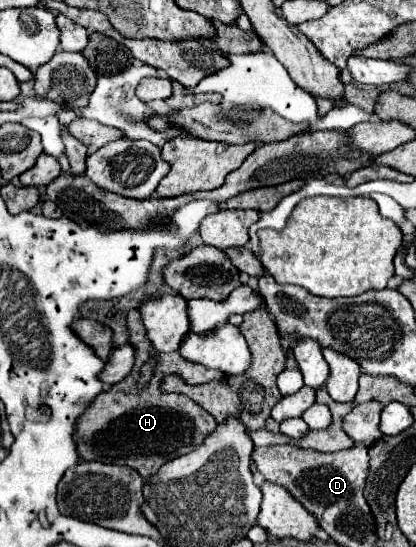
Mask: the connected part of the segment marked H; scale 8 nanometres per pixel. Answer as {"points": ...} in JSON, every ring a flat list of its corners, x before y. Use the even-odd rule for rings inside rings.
{"points":[[138,311,128,313,128,327,130,327,130,345,134,345,136,349,132,373,124,381,112,385,112,389,100,393,96,401,92,401,84,417,80,417,78,421,76,443,78,443,78,453,80,457,84,457,84,461,104,461,104,463,128,465,136,469,144,479,148,479,166,461,172,461,180,455,194,451,218,427,216,419,192,399,180,393,162,393,160,381,166,375,176,373,184,377,188,383,208,383,208,381,224,379,224,373,220,373,218,369,204,369,200,365,192,365,184,361,178,355,178,351,160,353,152,361,152,355,150,355,152,345,150,345,146,327,142,325,142,317],[148,361,154,363,154,375,146,387,138,387,140,369]]}

